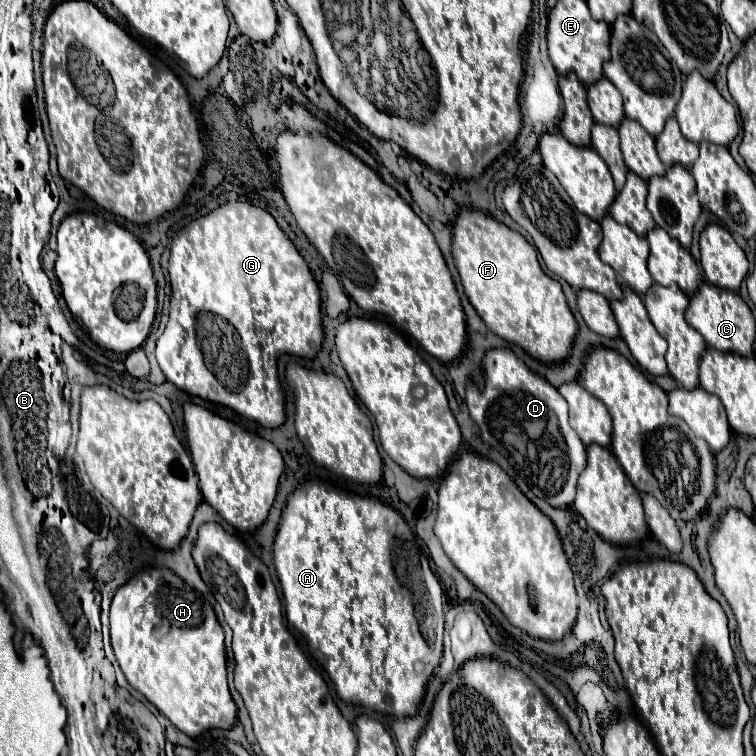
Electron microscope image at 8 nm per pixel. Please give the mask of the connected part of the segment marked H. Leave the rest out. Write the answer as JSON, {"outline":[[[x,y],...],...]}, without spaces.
{"outline":[[[161,568],[161,576],[137,574],[123,584],[111,602],[111,646],[127,682],[141,692],[163,716],[167,716],[181,732],[197,738],[205,730],[231,728],[237,706],[229,694],[225,668],[225,634],[217,622],[213,606],[203,600],[189,584],[185,584],[169,568]]]}

